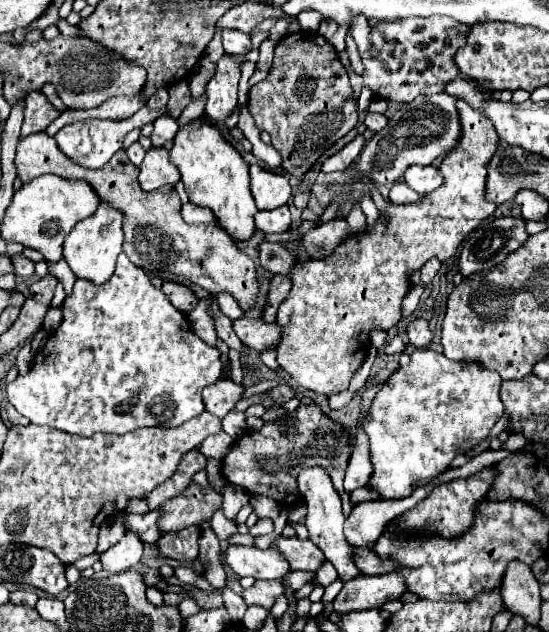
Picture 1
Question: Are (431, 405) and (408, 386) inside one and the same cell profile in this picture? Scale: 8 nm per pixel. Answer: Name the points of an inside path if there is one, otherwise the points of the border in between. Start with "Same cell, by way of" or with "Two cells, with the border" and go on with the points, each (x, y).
Same cell, by way of (433, 399)

